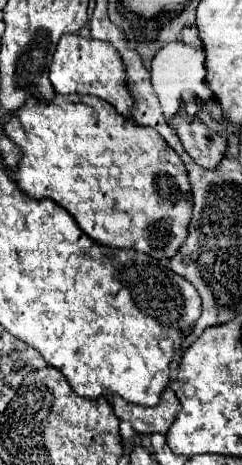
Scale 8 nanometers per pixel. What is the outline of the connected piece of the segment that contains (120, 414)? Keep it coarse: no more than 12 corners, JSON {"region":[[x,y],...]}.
{"region":[[171,388],[153,408],[113,396],[113,412],[139,436],[167,434],[181,404]]}

